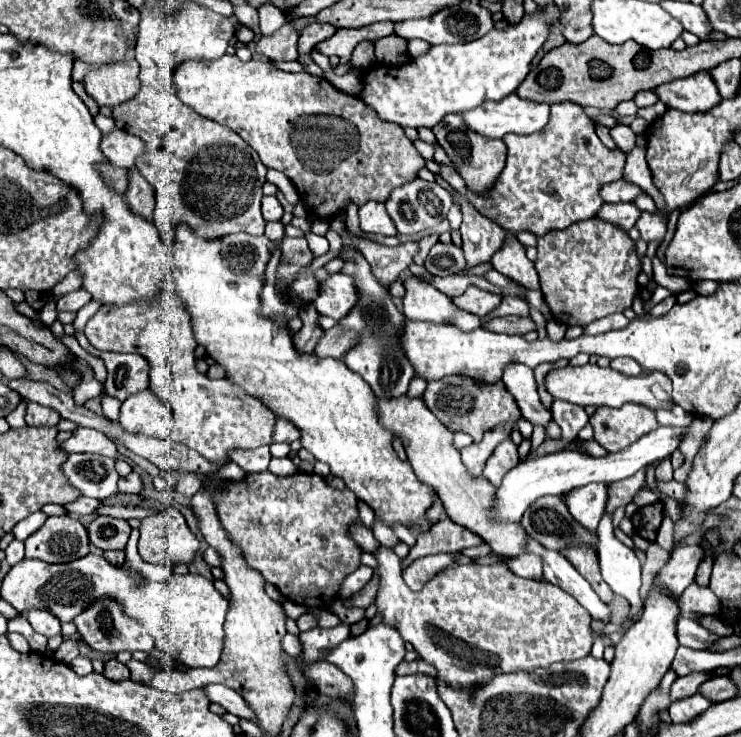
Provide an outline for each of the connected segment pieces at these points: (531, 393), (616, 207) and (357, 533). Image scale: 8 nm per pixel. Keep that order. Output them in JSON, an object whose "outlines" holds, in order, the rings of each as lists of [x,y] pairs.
{"outlines":[[[[511,364],[509,368],[505,368],[503,384],[509,388],[513,398],[517,400],[521,416],[527,422],[531,422],[533,426],[545,428],[553,420],[551,410],[547,410],[539,400],[537,384],[535,384],[533,372],[529,372],[529,368],[525,368],[521,364]]],[[[627,202],[627,204],[605,204],[605,208],[601,208],[601,212],[597,214],[599,218],[623,228],[623,230],[631,230],[637,222],[637,218],[641,216],[641,210],[633,204],[633,202]]],[[[359,522],[359,524],[355,524],[355,526],[351,528],[351,536],[353,536],[353,540],[357,540],[357,544],[361,546],[361,550],[363,550],[363,552],[375,554],[375,552],[379,550],[379,544],[377,544],[377,540],[375,540],[373,532],[371,532],[369,528],[365,528],[361,522]]]]}

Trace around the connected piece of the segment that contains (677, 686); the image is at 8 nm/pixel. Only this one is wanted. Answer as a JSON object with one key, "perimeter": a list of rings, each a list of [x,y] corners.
{"perimeter":[[[693,672],[693,674],[689,674],[689,676],[677,678],[677,680],[673,682],[673,688],[671,688],[673,700],[681,700],[681,698],[687,698],[687,696],[697,694],[699,686],[701,686],[703,682],[707,682],[709,678],[713,678],[711,672]]]}

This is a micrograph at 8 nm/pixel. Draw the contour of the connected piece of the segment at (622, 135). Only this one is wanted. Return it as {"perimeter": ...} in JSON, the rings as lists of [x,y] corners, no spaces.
{"perimeter":[[[617,124],[617,126],[613,126],[609,132],[611,132],[611,138],[615,140],[615,144],[617,144],[623,152],[629,152],[629,150],[635,146],[637,134],[635,134],[627,124]]]}

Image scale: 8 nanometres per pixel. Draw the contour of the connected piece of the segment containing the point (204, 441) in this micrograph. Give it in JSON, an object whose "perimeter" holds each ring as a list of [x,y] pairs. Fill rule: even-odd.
{"perimeter":[[[165,278],[161,282],[159,298],[153,304],[147,300],[133,300],[123,306],[103,304],[97,310],[97,314],[87,322],[85,336],[87,336],[89,344],[95,346],[97,350],[137,352],[149,360],[149,364],[151,364],[151,386],[149,388],[159,398],[169,402],[175,412],[175,426],[169,434],[171,440],[177,440],[177,442],[201,452],[201,456],[205,456],[207,460],[211,460],[213,464],[219,464],[219,466],[229,462],[227,452],[231,448],[259,448],[259,446],[271,444],[273,426],[275,426],[277,416],[261,400],[257,400],[255,396],[249,396],[247,392],[243,392],[243,388],[239,388],[237,384],[233,384],[229,380],[211,380],[205,374],[197,372],[197,368],[195,368],[197,340],[193,334],[191,314],[187,312],[185,302],[179,298],[177,288],[171,278]]]}

